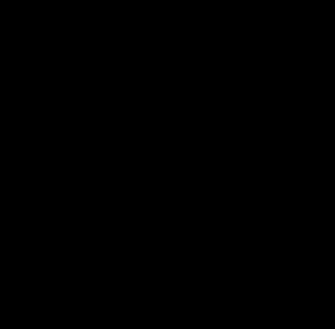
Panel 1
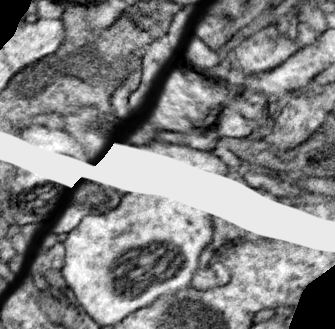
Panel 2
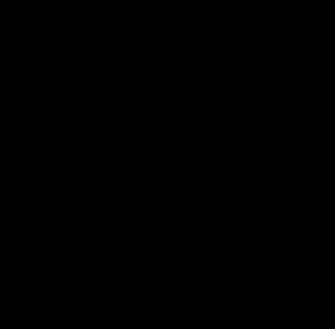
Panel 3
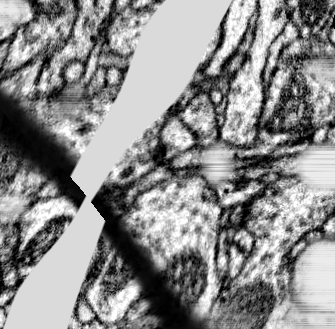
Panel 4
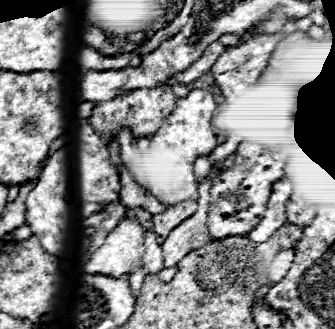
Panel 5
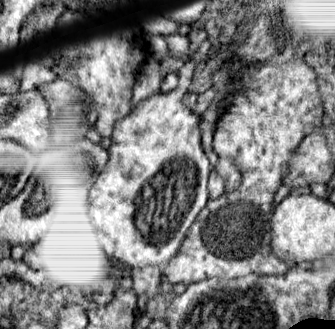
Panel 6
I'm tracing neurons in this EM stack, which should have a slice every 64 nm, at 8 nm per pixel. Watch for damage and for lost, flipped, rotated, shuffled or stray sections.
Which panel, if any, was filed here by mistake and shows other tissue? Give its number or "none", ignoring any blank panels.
none

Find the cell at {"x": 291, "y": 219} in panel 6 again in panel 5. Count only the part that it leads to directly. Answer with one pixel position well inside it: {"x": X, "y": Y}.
{"x": 33, "y": 36}

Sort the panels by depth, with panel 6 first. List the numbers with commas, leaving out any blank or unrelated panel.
6, 2, 4, 5

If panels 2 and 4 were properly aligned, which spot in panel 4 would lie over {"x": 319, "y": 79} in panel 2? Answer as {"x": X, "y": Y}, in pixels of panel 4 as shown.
{"x": 245, "y": 45}

